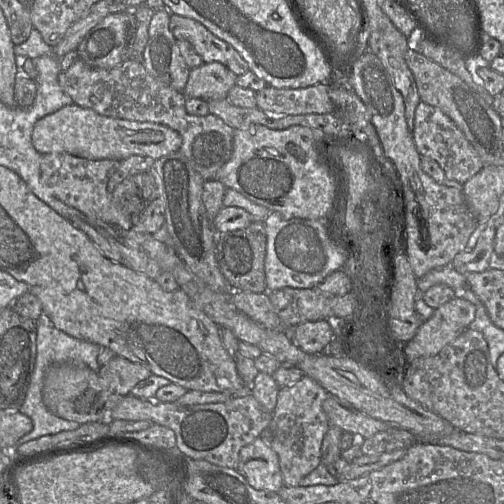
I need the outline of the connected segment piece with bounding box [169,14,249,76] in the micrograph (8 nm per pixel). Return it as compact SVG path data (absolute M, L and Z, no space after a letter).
M171 14L169 29L176 40L188 41L204 63L220 62L237 76L249 71L248 64L241 55L200 22L189 17Z

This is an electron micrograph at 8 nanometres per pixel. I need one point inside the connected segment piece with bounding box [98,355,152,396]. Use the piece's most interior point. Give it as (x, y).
(120, 375)

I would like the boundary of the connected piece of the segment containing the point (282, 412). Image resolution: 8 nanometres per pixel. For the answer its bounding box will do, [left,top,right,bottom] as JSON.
[269,375,329,486]

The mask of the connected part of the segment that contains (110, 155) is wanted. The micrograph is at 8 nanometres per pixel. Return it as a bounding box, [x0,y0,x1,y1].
[32,104,180,160]

